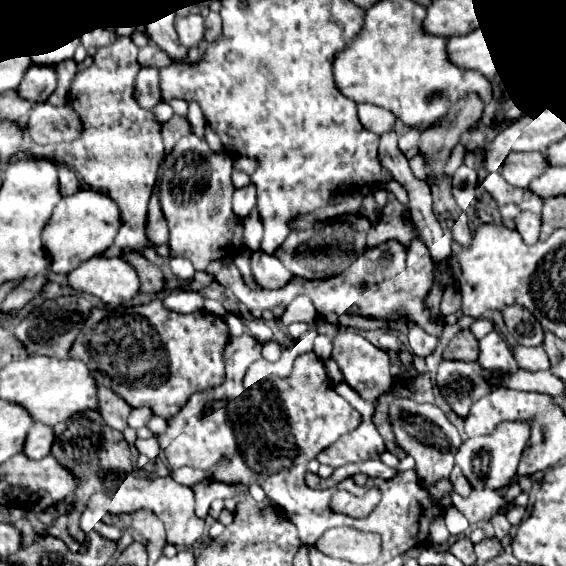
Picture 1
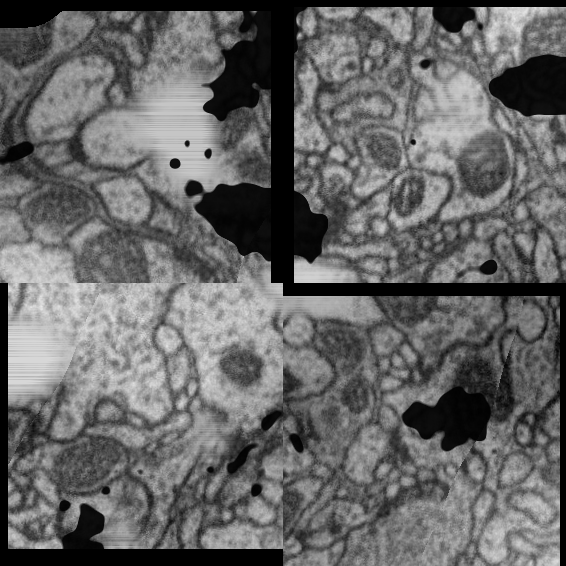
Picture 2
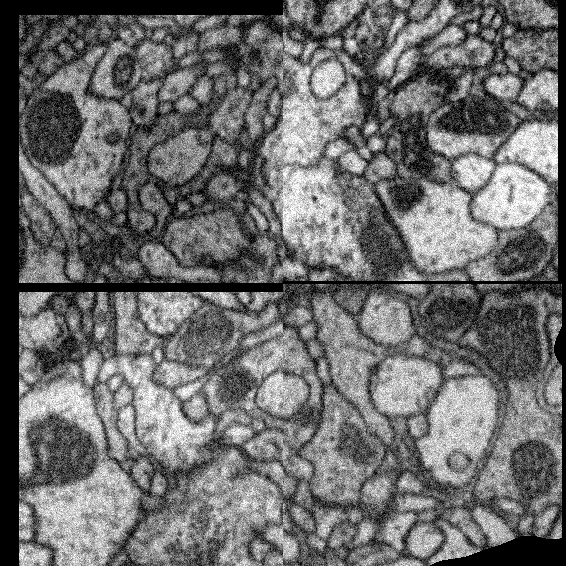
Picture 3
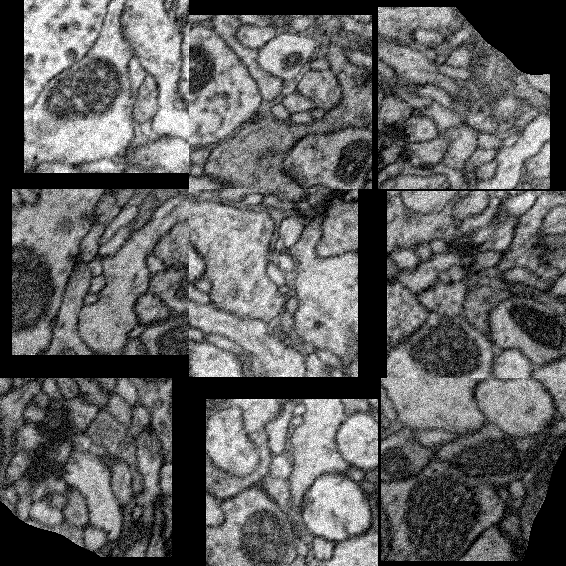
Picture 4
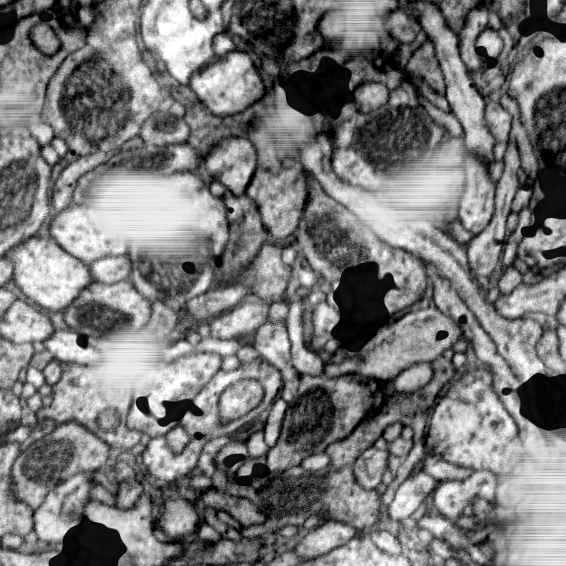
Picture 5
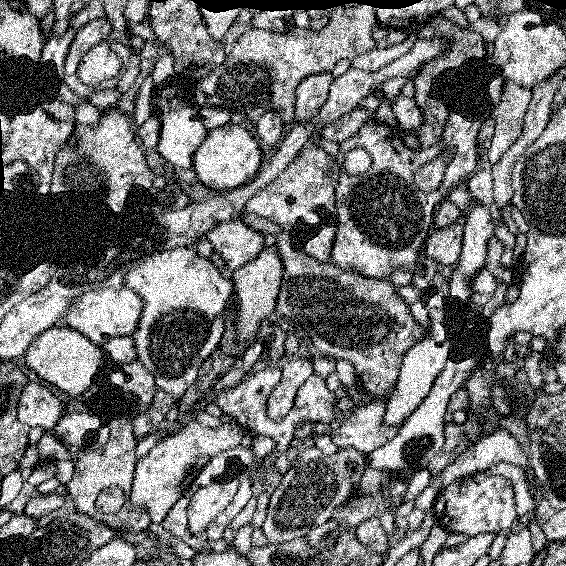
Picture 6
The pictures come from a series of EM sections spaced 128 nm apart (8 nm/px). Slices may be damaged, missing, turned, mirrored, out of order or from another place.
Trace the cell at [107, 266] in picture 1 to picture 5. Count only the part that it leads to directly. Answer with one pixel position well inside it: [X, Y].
[233, 161]

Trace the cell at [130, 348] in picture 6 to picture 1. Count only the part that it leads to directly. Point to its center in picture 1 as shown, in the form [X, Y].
[41, 439]

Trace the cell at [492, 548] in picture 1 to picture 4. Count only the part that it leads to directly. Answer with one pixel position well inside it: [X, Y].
[409, 64]

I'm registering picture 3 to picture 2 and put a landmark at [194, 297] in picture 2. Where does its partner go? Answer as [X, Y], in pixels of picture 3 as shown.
[135, 521]

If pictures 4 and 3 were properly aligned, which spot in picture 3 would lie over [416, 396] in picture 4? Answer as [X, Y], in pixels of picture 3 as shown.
[411, 255]

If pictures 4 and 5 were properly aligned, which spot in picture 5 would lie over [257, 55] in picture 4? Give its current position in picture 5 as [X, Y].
[443, 474]

